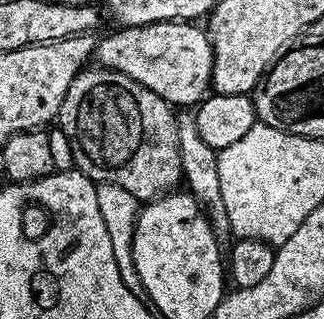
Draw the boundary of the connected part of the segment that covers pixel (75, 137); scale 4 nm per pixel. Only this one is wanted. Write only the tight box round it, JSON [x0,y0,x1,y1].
[57,66,184,201]

